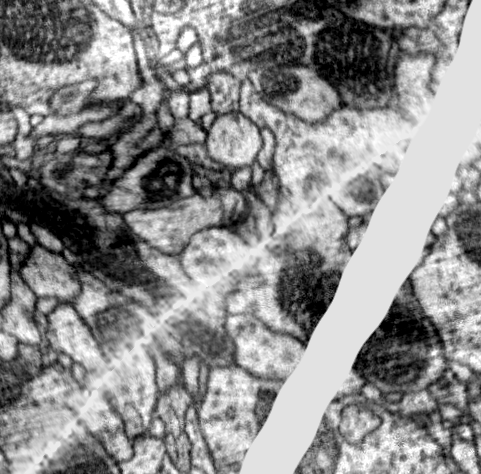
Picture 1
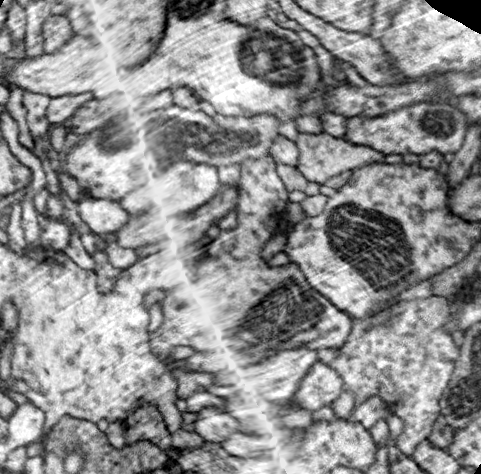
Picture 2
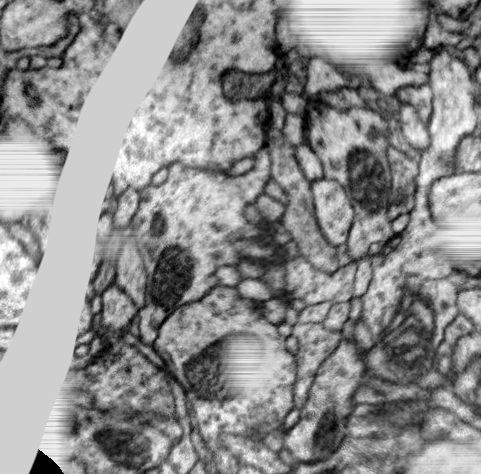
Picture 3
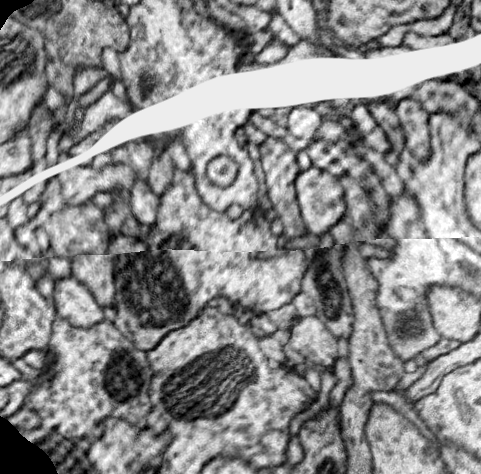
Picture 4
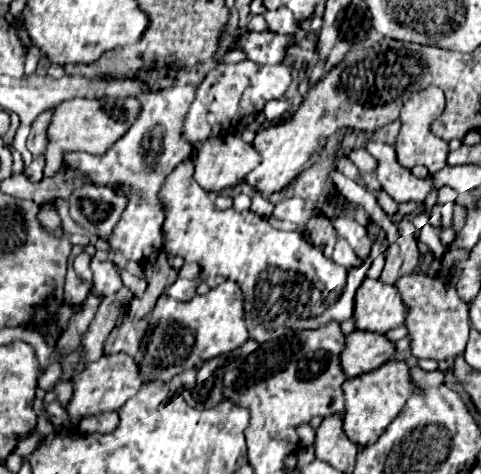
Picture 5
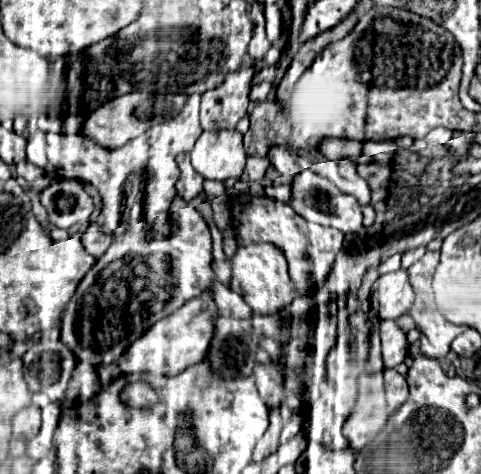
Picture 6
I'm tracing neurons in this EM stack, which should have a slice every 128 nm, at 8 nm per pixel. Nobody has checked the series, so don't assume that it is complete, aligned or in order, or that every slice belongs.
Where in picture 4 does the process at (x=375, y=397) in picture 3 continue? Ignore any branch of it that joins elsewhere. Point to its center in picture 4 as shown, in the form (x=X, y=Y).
(x=411, y=377)

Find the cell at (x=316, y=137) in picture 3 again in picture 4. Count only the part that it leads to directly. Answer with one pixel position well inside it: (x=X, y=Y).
(x=331, y=149)

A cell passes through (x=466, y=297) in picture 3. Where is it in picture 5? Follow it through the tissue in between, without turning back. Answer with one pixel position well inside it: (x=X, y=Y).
(x=93, y=126)

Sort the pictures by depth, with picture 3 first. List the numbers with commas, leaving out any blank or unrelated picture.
3, 2, 4, 5, 6, 1

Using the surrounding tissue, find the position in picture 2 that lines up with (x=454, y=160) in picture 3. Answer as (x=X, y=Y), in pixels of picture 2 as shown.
(x=77, y=61)

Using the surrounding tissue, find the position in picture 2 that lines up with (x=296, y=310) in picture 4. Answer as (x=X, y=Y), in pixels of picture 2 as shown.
(x=279, y=169)

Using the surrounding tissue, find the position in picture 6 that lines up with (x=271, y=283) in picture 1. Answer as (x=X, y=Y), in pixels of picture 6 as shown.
(x=189, y=269)

